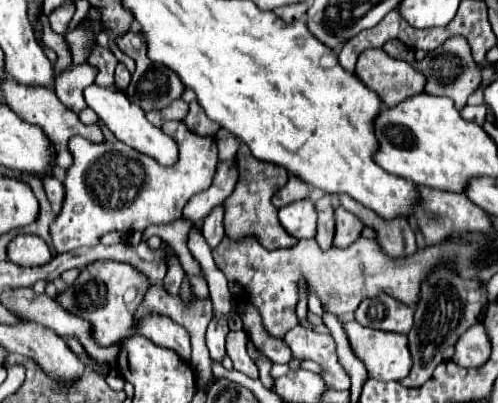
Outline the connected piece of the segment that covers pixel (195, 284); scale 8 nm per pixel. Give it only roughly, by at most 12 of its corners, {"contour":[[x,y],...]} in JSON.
{"contour":[[189,276],[191,288],[199,298],[209,296],[207,282],[201,276]]}

